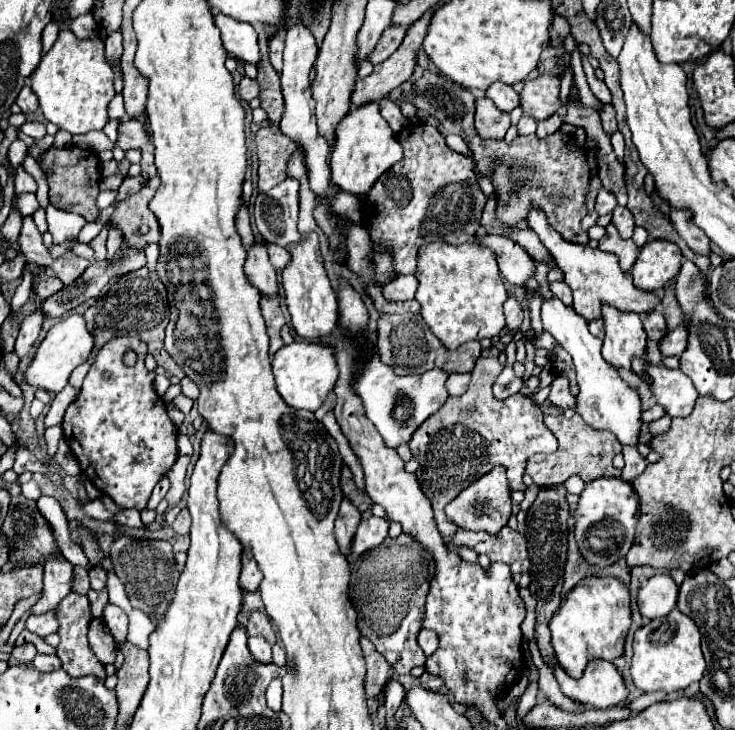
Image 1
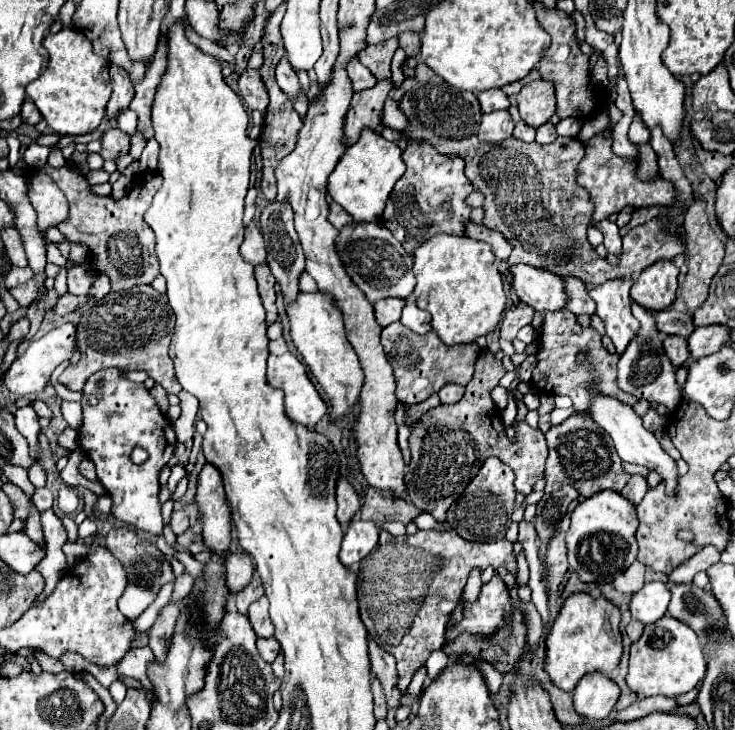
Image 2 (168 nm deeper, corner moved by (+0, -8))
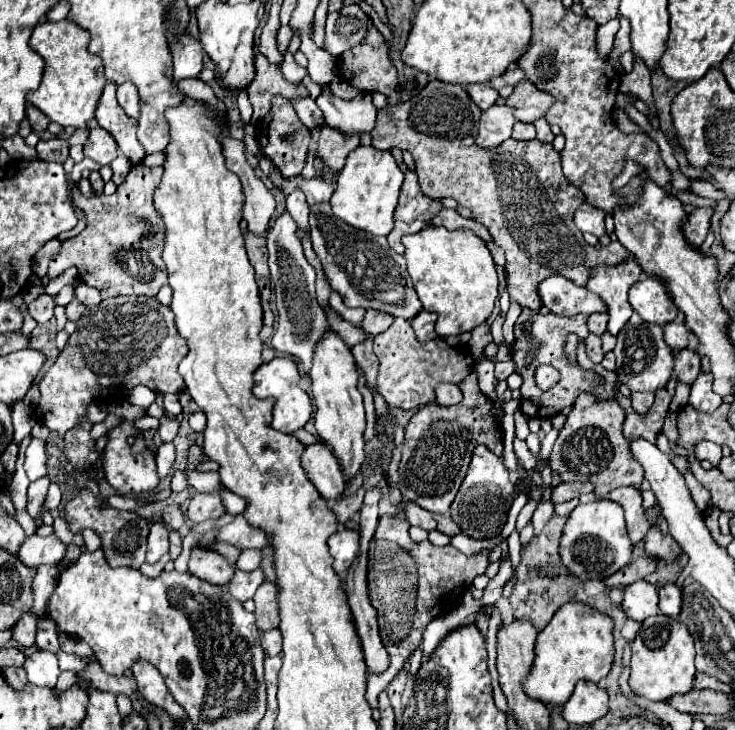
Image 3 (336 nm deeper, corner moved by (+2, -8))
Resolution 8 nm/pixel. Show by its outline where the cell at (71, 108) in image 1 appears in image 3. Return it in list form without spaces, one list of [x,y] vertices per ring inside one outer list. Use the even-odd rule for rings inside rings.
[[[65,20],[41,22],[29,40],[29,46],[45,60],[45,74],[41,86],[27,94],[27,102],[37,106],[45,116],[51,118],[51,122],[57,122],[63,128],[73,126],[87,130],[87,124],[93,120],[97,102],[101,100],[103,88],[107,84],[103,62],[101,58],[87,52],[87,44],[89,34],[85,34],[85,30],[79,26],[73,26],[73,22]]]

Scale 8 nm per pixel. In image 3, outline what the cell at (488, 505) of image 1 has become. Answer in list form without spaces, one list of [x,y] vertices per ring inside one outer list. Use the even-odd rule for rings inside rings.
[[[477,446],[473,450],[473,460],[469,464],[469,472],[457,492],[457,498],[453,500],[449,508],[449,516],[455,524],[459,524],[461,532],[475,540],[493,540],[501,534],[507,512],[513,504],[513,482],[509,478],[509,470],[505,468],[503,460],[495,456],[489,448]]]

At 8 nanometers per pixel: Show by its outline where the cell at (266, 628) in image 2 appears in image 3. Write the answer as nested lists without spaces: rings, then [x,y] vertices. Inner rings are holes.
[[[263,582],[253,596],[255,600],[255,620],[261,632],[277,628],[277,586],[271,582]]]

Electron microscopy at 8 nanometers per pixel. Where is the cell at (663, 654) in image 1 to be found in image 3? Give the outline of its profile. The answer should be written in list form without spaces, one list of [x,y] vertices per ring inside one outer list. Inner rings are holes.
[[[657,614],[641,624],[637,638],[631,644],[631,676],[629,686],[635,694],[649,700],[665,700],[673,694],[687,694],[693,688],[695,664],[693,664],[693,638],[687,626],[665,614]]]

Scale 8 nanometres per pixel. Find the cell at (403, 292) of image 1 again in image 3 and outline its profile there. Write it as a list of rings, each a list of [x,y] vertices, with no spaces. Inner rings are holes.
[[[367,310],[365,320],[363,320],[363,330],[369,332],[369,334],[381,334],[381,332],[385,332],[385,330],[391,326],[393,320],[395,320],[395,318],[389,316],[389,314],[385,314],[385,312]]]

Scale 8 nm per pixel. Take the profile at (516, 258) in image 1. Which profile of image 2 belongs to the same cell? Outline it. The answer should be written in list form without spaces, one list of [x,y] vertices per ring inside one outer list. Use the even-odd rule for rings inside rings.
[[[517,264],[511,268],[513,274],[513,288],[521,302],[527,302],[531,308],[541,312],[555,312],[565,308],[569,296],[565,292],[565,282],[547,272],[527,264]]]

